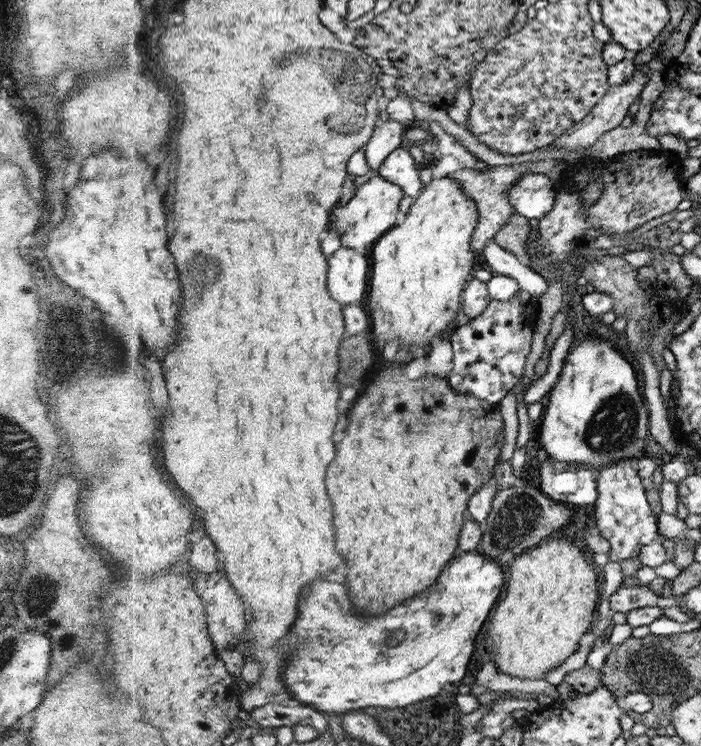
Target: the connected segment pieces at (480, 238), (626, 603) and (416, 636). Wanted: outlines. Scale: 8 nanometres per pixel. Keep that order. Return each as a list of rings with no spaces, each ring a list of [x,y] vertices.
[[[527,161],[511,165],[490,165],[490,167],[487,166],[481,170],[461,168],[446,175],[446,177],[456,179],[460,183],[462,191],[468,197],[472,197],[476,201],[476,205],[478,205],[478,224],[476,224],[476,231],[472,236],[476,254],[483,256],[482,252],[484,252],[488,240],[492,240],[496,232],[499,232],[500,228],[503,228],[510,222],[512,214],[517,214],[516,207],[510,203],[510,199],[506,197],[506,192],[510,190],[510,186],[514,186],[516,182],[520,182],[520,178],[531,174],[530,172],[532,172],[532,168],[536,164],[538,164],[538,161]]]
[[[624,585],[616,592],[610,594],[610,608],[614,612],[628,612],[636,610],[636,608],[644,608],[644,606],[662,606],[668,604],[666,600],[666,592],[664,598],[661,597],[661,592],[653,592],[648,586],[632,586],[631,588]]]
[[[475,550],[472,552],[464,552],[460,556],[454,556],[451,560],[448,560],[448,564],[443,567],[443,572],[440,574],[436,583],[429,587],[422,594],[416,594],[414,598],[410,598],[402,604],[388,609],[386,613],[382,615],[369,616],[360,612],[360,609],[356,608],[352,596],[350,596],[350,588],[346,584],[340,584],[340,582],[326,582],[326,580],[318,580],[316,584],[312,584],[312,588],[308,588],[308,596],[304,598],[304,608],[302,608],[302,616],[300,616],[300,624],[294,624],[296,632],[290,632],[290,640],[282,640],[282,644],[298,644],[300,646],[300,652],[298,656],[292,656],[288,660],[288,666],[286,666],[286,672],[284,672],[284,679],[286,679],[286,685],[288,689],[292,691],[294,699],[304,702],[304,704],[310,706],[314,704],[316,710],[324,712],[335,712],[342,716],[349,711],[355,711],[356,709],[368,708],[368,706],[382,706],[384,708],[402,708],[402,706],[408,706],[408,704],[414,704],[414,702],[420,702],[424,698],[432,698],[436,696],[444,688],[444,684],[453,682],[458,685],[460,680],[466,676],[468,672],[468,664],[470,664],[470,656],[474,654],[474,644],[476,644],[476,636],[480,634],[484,622],[488,620],[500,592],[502,592],[502,586],[505,586],[505,577],[502,574],[502,566],[498,560],[486,557],[484,554],[480,554]]]

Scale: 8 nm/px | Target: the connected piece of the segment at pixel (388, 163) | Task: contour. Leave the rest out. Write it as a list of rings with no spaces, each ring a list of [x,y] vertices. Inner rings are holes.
[[[397,148],[384,160],[384,164],[378,170],[379,174],[387,177],[389,181],[404,188],[405,194],[412,198],[418,198],[418,192],[422,188],[420,181],[419,167],[409,150]]]

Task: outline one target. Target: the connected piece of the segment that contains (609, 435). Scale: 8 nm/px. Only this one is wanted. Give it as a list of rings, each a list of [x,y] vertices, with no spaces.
[[[588,334],[565,356],[558,382],[550,390],[547,412],[535,435],[551,460],[601,470],[606,464],[628,460],[645,448],[648,410],[638,390],[638,374],[618,347]]]

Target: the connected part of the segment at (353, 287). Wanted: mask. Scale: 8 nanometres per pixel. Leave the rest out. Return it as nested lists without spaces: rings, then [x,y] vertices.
[[[344,248],[330,256],[328,287],[332,297],[347,304],[361,303],[370,293],[372,280],[372,253]]]

